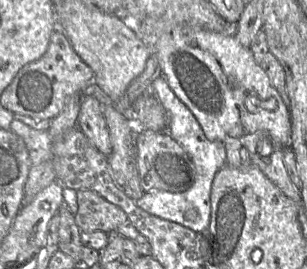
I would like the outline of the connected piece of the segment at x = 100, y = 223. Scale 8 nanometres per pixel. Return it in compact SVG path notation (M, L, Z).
M78 190L75 222L81 232L116 233L118 227L129 223L127 215L115 204L91 190Z

